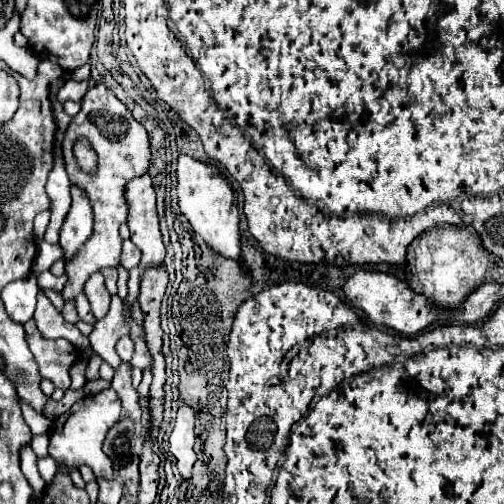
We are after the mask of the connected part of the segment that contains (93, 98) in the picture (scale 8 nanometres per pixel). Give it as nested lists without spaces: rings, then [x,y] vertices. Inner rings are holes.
[[[92,85],[82,99],[82,109],[80,113],[72,119],[68,125],[68,131],[62,141],[62,155],[66,161],[66,171],[72,181],[72,185],[78,185],[82,189],[92,205],[94,211],[94,233],[86,241],[86,245],[80,249],[80,255],[68,263],[68,285],[62,293],[62,297],[68,301],[72,297],[78,297],[86,279],[102,269],[102,267],[118,267],[120,263],[120,247],[122,247],[122,237],[118,233],[120,225],[128,221],[128,209],[126,209],[126,181],[132,181],[134,177],[142,177],[150,169],[150,141],[148,141],[148,131],[144,129],[142,123],[138,123],[128,107],[104,85]],[[78,137],[88,137],[92,147],[96,149],[100,157],[100,167],[96,175],[84,175],[72,155],[72,145]]]

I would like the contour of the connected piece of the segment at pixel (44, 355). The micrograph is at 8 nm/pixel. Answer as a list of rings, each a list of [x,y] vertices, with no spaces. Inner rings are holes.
[[[30,319],[26,325],[28,347],[38,363],[40,375],[50,379],[58,389],[70,389],[70,367],[76,361],[76,351],[66,339],[46,339],[36,327],[36,321]]]

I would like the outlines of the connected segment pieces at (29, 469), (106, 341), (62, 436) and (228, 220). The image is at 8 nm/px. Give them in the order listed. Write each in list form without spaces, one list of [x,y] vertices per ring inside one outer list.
[[[30,443],[28,445],[24,445],[22,447],[22,451],[20,451],[20,465],[22,465],[22,473],[26,475],[26,479],[30,481],[30,485],[34,487],[34,491],[36,493],[40,493],[42,489],[44,489],[44,481],[42,481],[42,477],[38,475],[38,469],[36,469],[36,455],[34,455],[34,451],[32,451],[32,447],[30,447]]]
[[[112,295],[112,303],[110,309],[106,313],[104,319],[100,319],[94,325],[94,331],[90,333],[90,347],[112,367],[118,369],[118,365],[122,363],[114,345],[118,343],[120,337],[128,335],[130,329],[136,325],[134,317],[132,317],[132,307],[130,303],[126,303],[124,299],[120,299],[118,295]]]
[[[104,389],[96,395],[80,399],[70,411],[66,411],[62,417],[54,421],[52,437],[50,437],[50,455],[58,463],[58,467],[64,467],[68,473],[72,469],[78,469],[82,465],[88,465],[96,479],[112,479],[112,461],[110,457],[102,451],[106,433],[110,431],[110,425],[116,425],[120,417],[120,399],[114,393],[114,389]]]
[[[188,155],[178,157],[176,165],[176,177],[178,177],[178,203],[184,217],[190,221],[192,229],[206,241],[206,245],[226,259],[240,259],[240,229],[238,229],[238,207],[236,197],[230,187],[228,177],[218,169],[216,165],[206,165],[200,161],[194,161]]]

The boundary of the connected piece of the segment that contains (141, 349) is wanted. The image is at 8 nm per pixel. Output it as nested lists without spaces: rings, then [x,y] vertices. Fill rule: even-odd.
[[[130,335],[134,345],[136,345],[136,351],[134,351],[134,359],[132,359],[132,365],[136,367],[142,367],[142,369],[148,369],[152,365],[152,355],[148,353],[148,347],[144,343],[144,339],[140,335]]]

